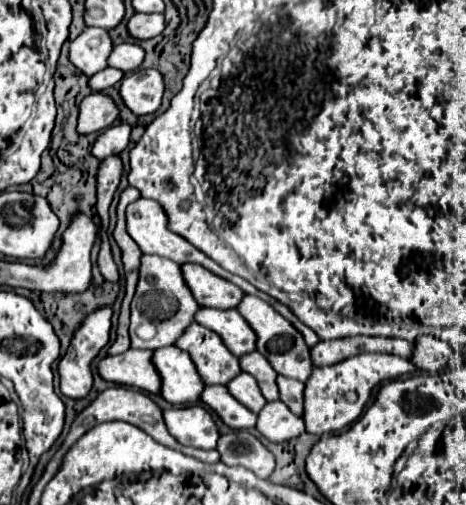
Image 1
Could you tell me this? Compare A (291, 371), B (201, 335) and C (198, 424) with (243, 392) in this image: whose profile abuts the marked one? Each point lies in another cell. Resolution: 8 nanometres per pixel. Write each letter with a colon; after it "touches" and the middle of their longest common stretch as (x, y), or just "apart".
A: apart
B: touches (232, 378)
C: apart

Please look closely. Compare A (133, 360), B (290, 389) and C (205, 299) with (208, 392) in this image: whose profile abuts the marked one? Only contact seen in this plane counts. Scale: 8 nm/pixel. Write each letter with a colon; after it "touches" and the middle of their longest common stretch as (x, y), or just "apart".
A: apart
B: apart
C: apart

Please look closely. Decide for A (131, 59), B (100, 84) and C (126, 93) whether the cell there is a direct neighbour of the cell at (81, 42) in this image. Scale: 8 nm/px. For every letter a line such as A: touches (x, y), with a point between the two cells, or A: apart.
A: touches (108, 56)
B: touches (96, 72)
C: apart

